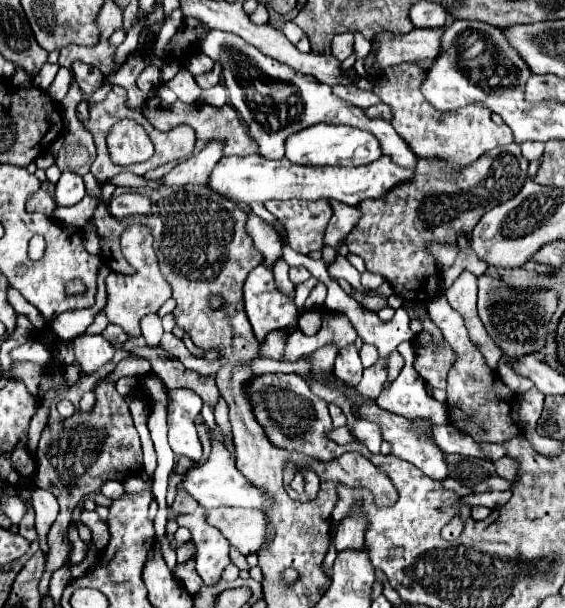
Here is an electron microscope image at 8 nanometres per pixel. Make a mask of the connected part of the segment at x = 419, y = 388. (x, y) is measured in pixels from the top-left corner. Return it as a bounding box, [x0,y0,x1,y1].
[378,359,448,423]

